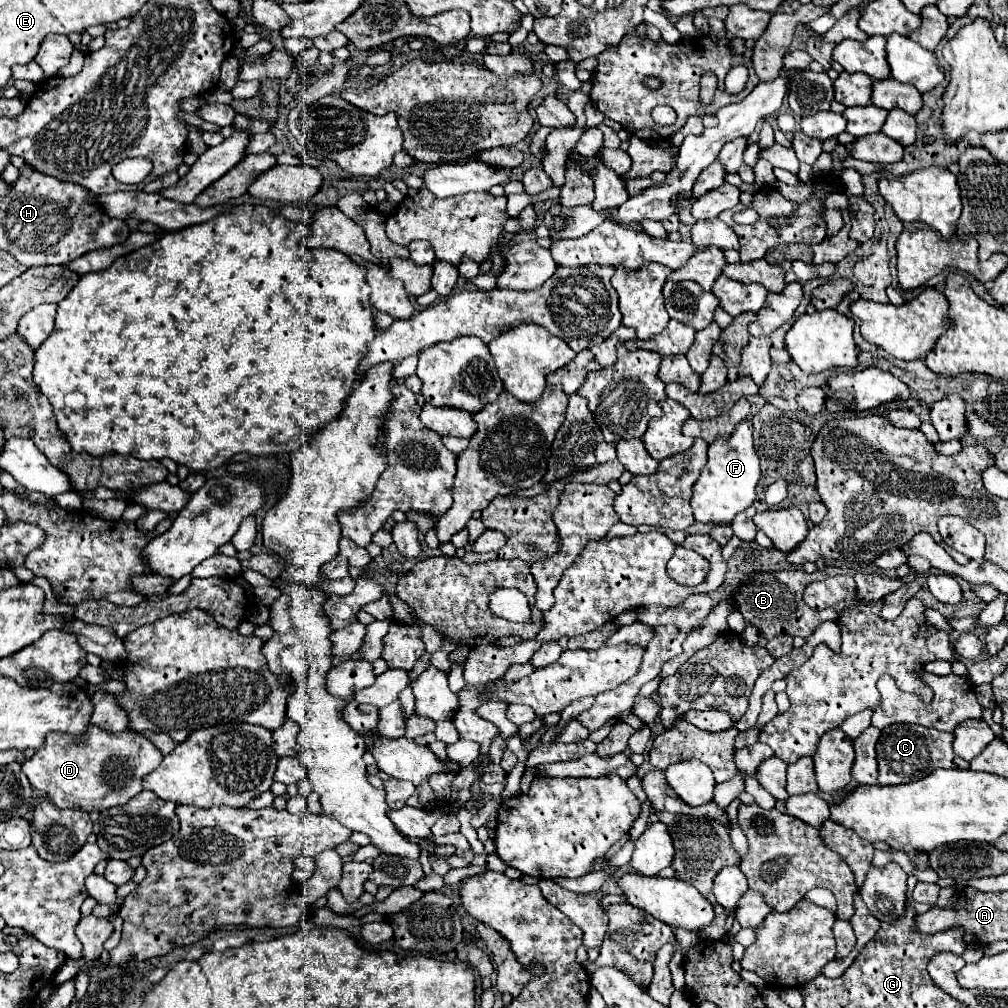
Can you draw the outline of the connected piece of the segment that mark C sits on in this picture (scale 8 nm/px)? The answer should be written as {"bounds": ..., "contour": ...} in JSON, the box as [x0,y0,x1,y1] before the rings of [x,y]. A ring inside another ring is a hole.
{"bounds":[877,724,953,786],"contour":[[[895,724],[881,730],[877,742],[877,762],[879,762],[879,784],[893,786],[915,782],[925,778],[935,768],[953,768],[953,734],[939,732],[935,728],[925,728],[919,724]]]}

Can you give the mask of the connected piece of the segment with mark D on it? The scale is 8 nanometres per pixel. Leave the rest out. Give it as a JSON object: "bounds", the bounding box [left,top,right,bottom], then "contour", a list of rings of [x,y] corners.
{"bounds":[23,724,161,812],"contour":[[[91,724],[83,738],[47,734],[45,748],[37,750],[31,760],[23,762],[23,772],[31,786],[47,794],[55,806],[93,812],[123,806],[129,798],[137,796],[143,790],[143,776],[153,772],[161,760],[161,750],[157,750],[145,736],[137,732],[113,734]]]}

